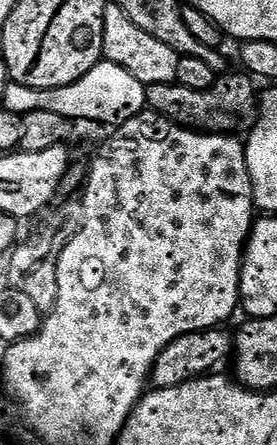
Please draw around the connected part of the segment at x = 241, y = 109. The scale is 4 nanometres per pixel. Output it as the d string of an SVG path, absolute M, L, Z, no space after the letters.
M219 75L208 90L188 90L176 82L149 85L146 90L149 111L168 118L173 124L181 124L183 128L192 128L199 132L241 133L241 128L246 130L253 125L259 93L254 92L255 81L249 75L230 75Z

